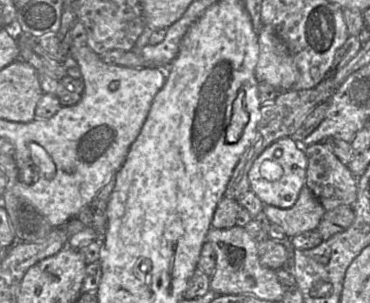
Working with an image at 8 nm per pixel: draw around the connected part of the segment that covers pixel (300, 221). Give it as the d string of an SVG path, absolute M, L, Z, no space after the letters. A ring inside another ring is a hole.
M304 185L296 203L288 209L264 205L263 211L273 224L281 226L288 238L316 230L326 210L312 190Z

